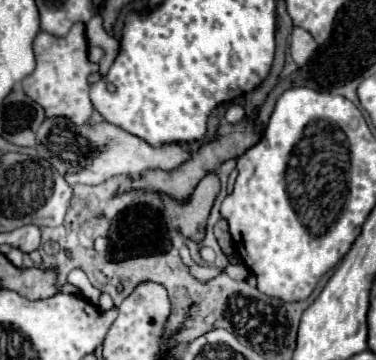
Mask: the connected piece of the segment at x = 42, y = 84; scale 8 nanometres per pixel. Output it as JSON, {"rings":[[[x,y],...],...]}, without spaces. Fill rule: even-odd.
{"rings":[[[76,23],[66,37],[54,37],[40,31],[32,43],[36,69],[32,71],[32,75],[22,79],[24,93],[44,107],[46,117],[68,117],[76,125],[90,121],[94,107],[88,97],[88,75],[98,71],[98,65],[92,65],[88,61],[88,43],[84,31],[84,23]]]}

